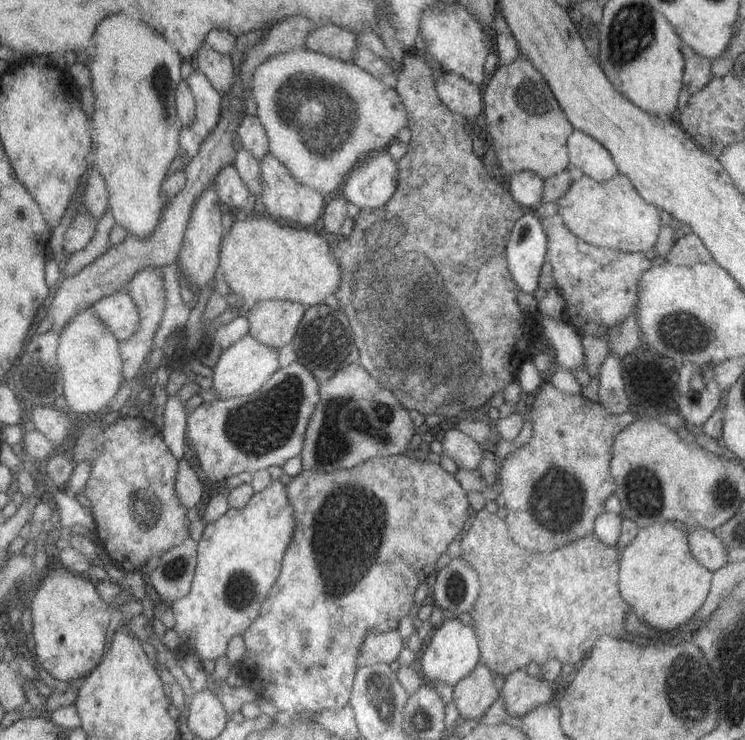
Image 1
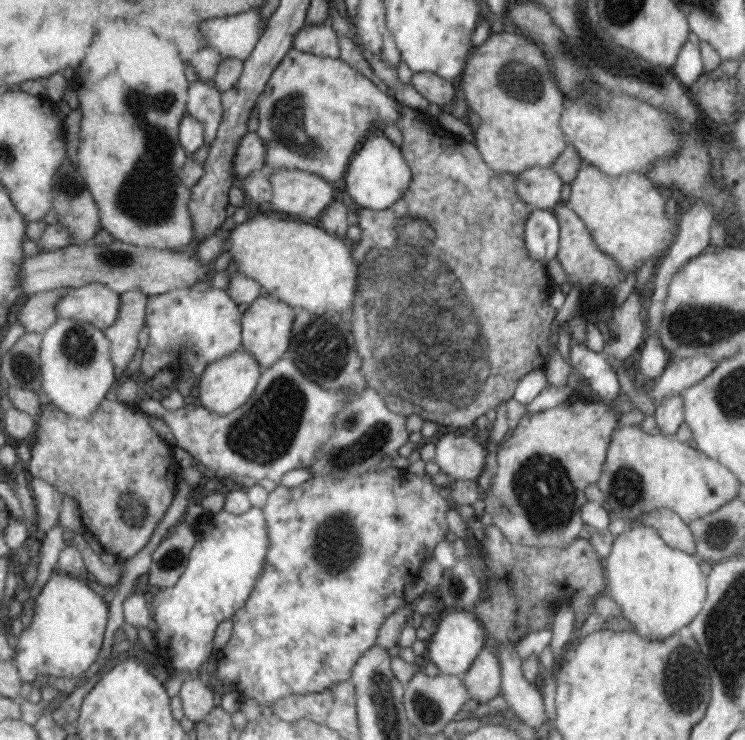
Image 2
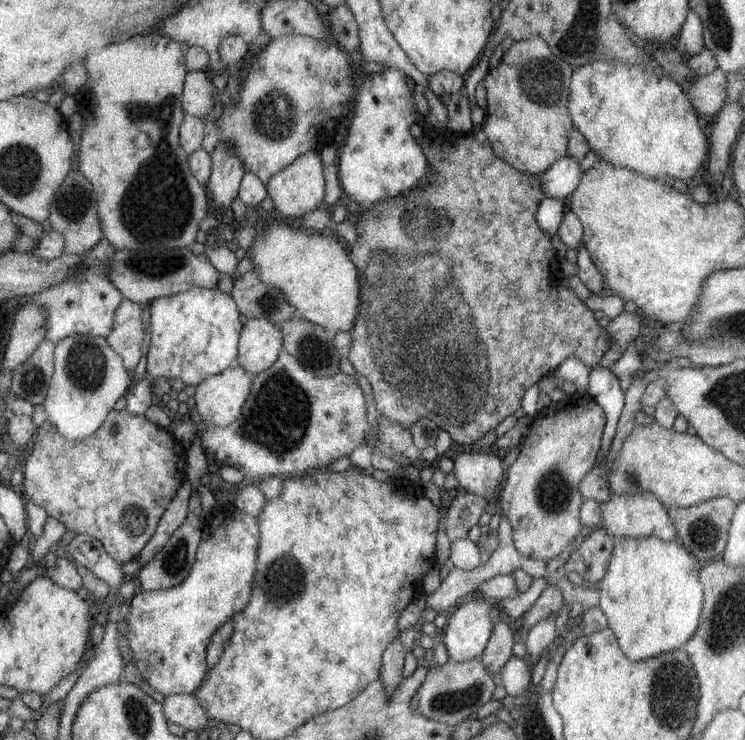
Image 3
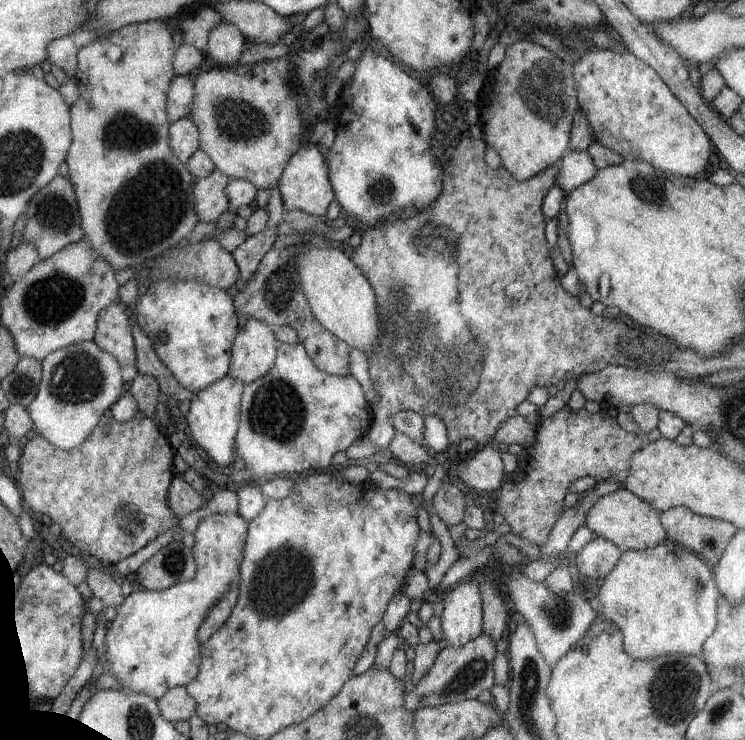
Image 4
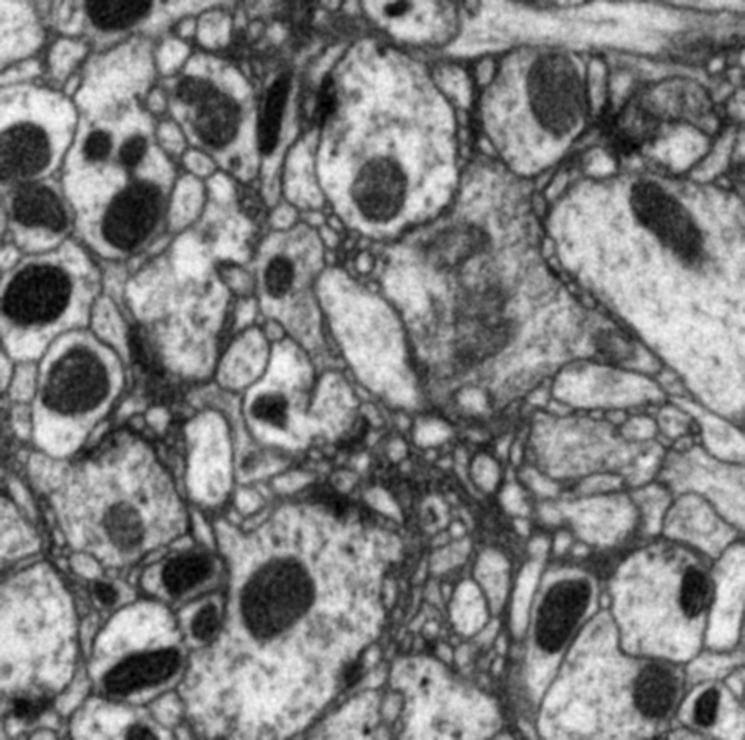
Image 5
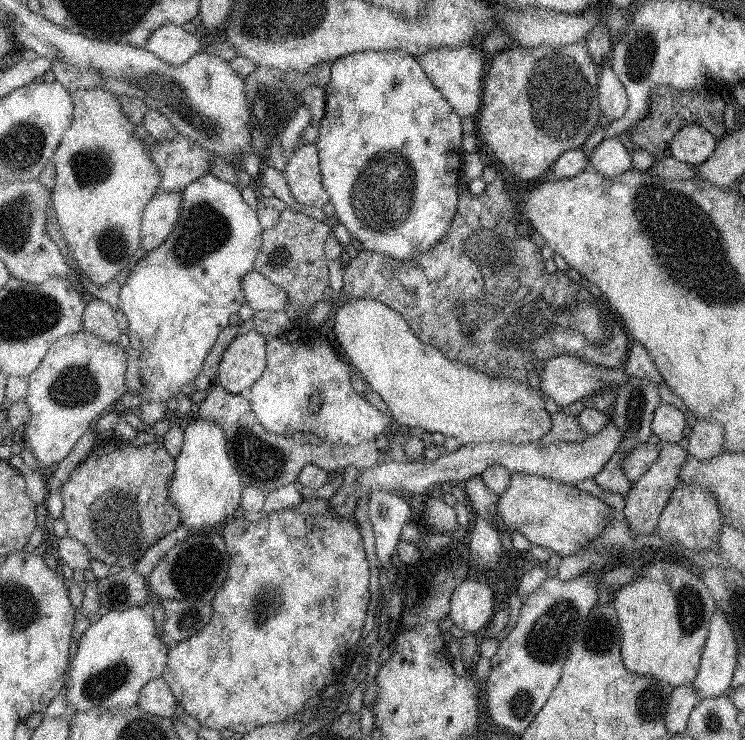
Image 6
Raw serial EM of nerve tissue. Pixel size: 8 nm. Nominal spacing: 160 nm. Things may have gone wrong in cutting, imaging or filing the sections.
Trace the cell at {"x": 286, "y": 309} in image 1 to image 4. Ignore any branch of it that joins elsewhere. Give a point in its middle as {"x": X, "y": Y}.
{"x": 253, "y": 355}

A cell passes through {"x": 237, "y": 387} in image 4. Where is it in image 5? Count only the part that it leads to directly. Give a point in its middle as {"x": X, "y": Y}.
{"x": 208, "y": 477}

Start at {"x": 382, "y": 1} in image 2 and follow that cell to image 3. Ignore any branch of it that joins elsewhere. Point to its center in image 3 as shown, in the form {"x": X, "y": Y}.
{"x": 376, "y": 44}

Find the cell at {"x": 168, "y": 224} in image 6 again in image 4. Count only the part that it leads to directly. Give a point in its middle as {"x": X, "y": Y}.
{"x": 208, "y": 194}

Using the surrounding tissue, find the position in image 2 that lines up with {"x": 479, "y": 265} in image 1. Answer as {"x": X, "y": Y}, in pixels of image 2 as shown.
{"x": 492, "y": 270}

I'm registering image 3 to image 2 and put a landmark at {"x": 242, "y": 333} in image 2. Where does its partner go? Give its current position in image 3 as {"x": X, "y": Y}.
{"x": 243, "y": 335}

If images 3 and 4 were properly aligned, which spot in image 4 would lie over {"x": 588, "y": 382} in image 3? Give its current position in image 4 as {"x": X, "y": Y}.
{"x": 586, "y": 387}

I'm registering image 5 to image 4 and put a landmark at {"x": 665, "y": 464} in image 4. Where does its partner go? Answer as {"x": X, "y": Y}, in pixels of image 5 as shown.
{"x": 674, "y": 462}

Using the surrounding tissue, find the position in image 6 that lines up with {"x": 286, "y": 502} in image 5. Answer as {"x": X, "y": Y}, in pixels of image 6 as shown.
{"x": 291, "y": 500}

